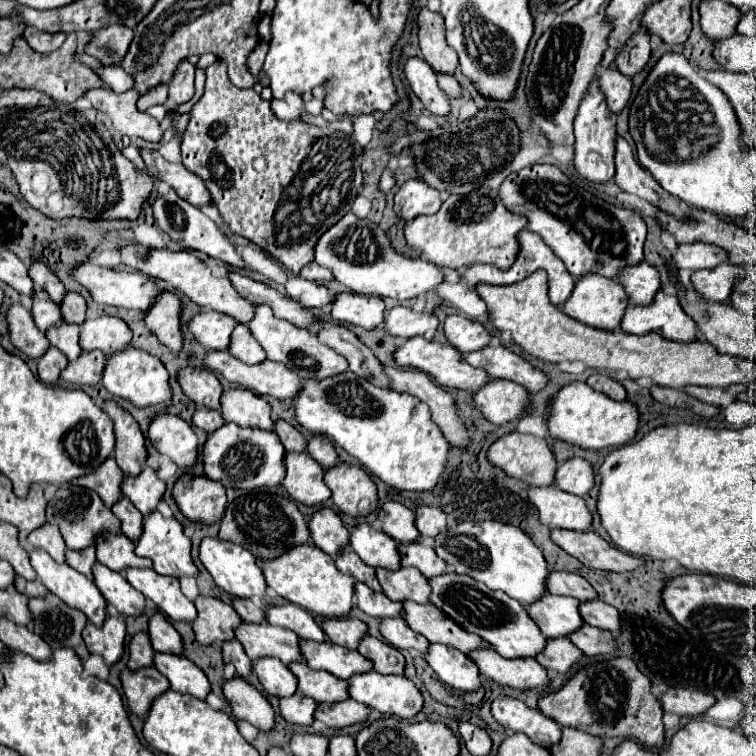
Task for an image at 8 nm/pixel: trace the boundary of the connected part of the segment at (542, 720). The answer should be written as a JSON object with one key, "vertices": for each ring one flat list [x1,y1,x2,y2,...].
{"vertices":[[500,695,492,701,492,717,512,731,526,733,534,743,542,747,552,747,560,741,560,727,550,717,544,717,538,709,530,709,520,699]]}

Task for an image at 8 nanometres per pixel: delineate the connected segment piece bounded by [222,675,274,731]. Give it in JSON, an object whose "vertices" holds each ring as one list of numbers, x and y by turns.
{"vertices":[[232,677,222,683,224,697,232,705,234,719,246,719,262,731,270,731,274,725,274,709,268,699,242,677]]}

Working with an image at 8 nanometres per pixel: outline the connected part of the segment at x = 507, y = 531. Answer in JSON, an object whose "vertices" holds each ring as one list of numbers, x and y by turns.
{"vertices":[[462,521,434,537,434,551,454,573,468,575,488,589,504,591,524,605,534,603,546,593,548,567,544,555,532,539,514,525,498,521]]}

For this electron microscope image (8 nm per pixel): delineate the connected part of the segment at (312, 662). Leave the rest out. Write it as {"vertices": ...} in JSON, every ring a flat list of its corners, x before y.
{"vertices":[[302,639,300,651,304,653,304,661,308,667,328,671,340,679,350,679,356,673,372,671,372,663,366,657,362,657,358,651,344,649,330,641,320,645,320,643]]}

